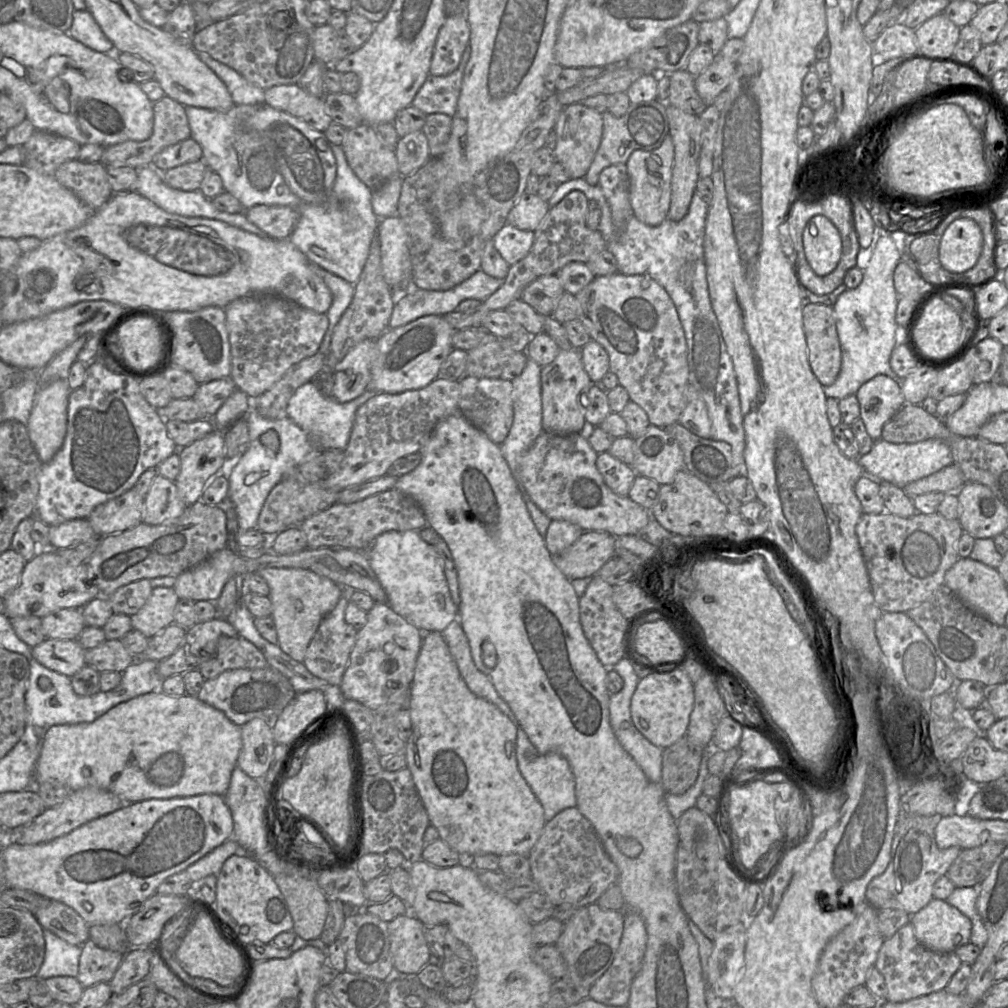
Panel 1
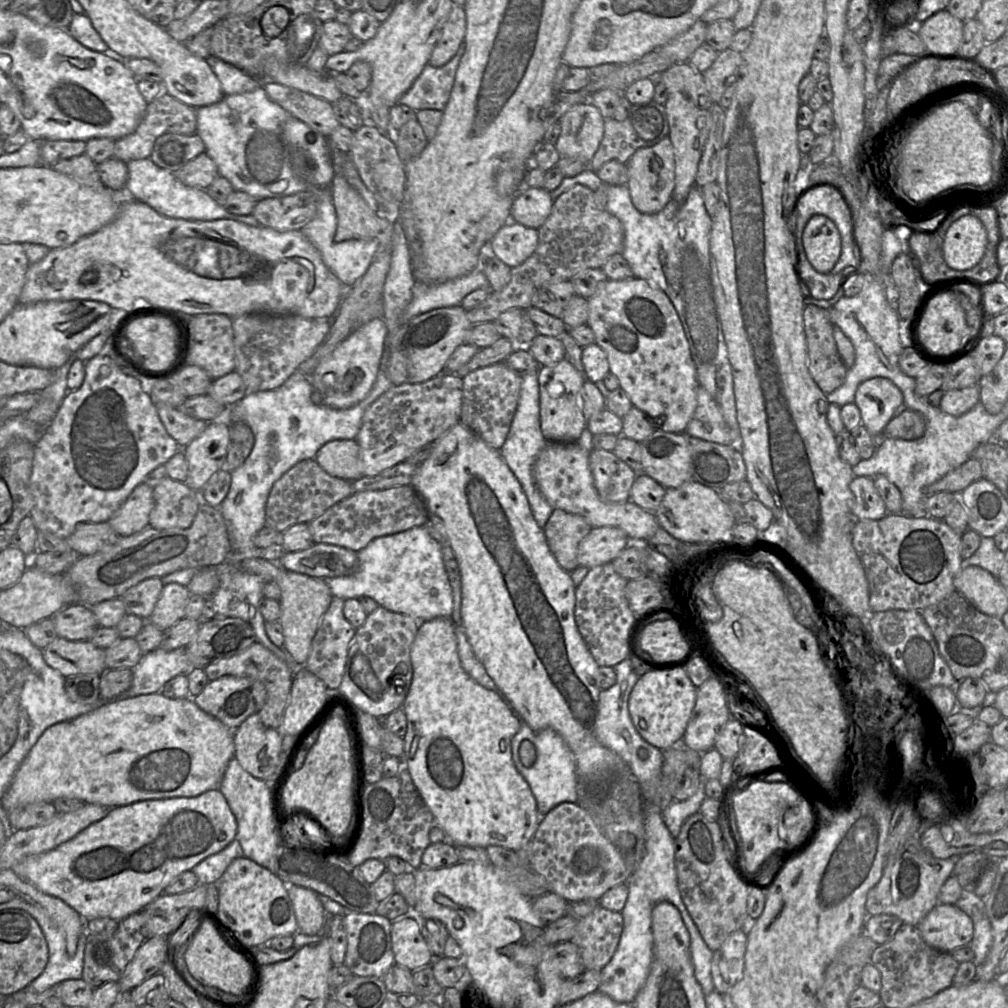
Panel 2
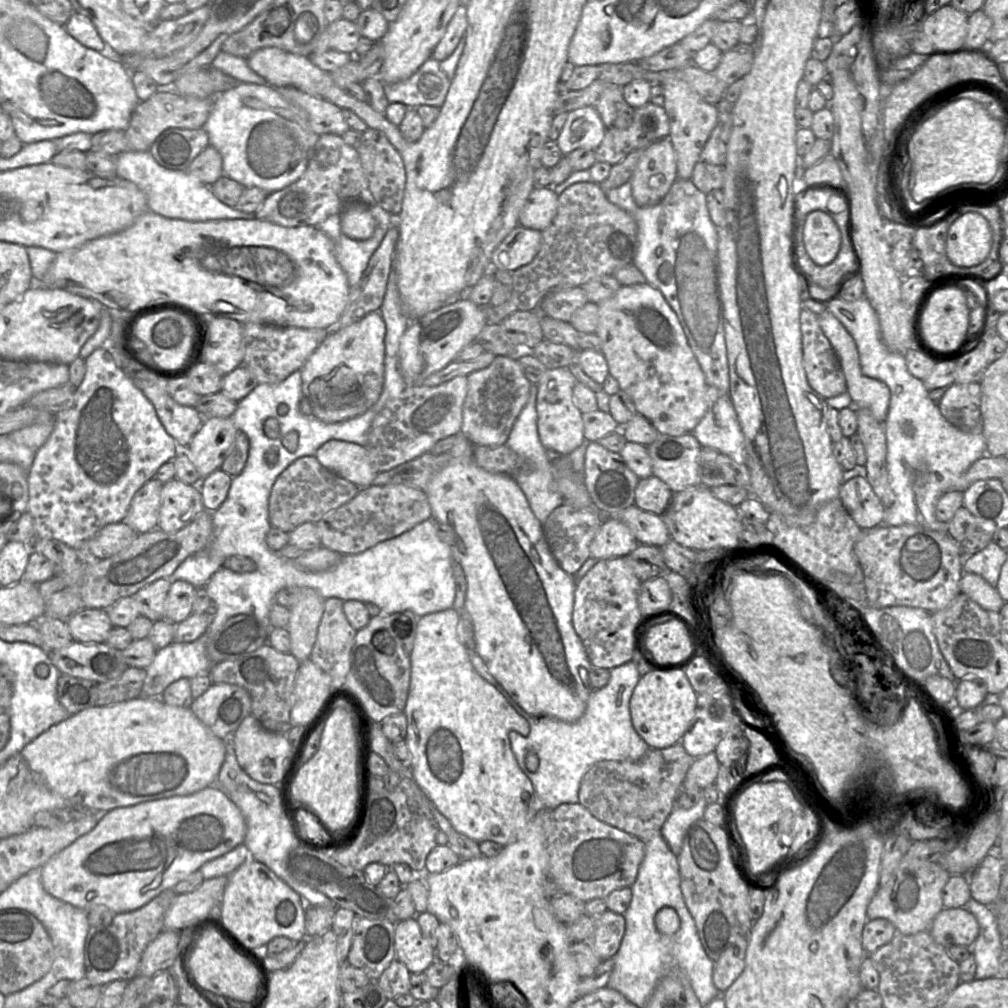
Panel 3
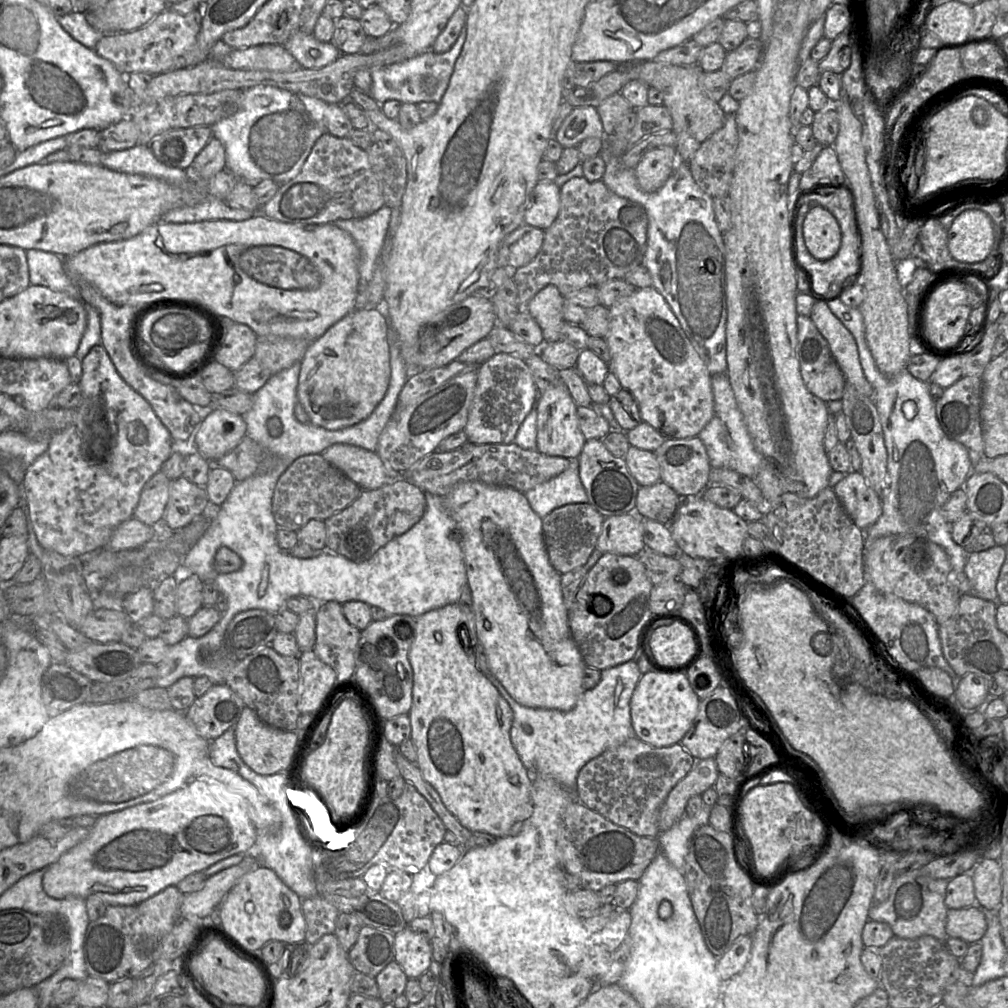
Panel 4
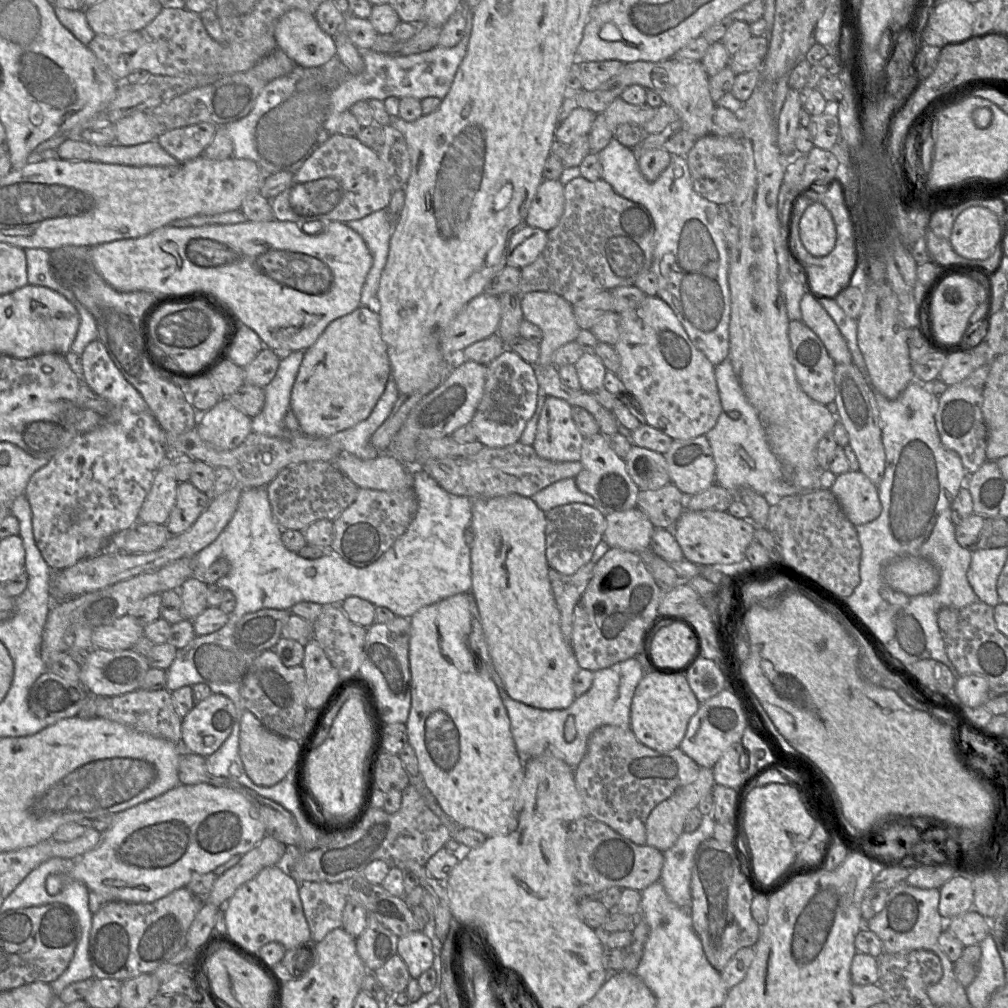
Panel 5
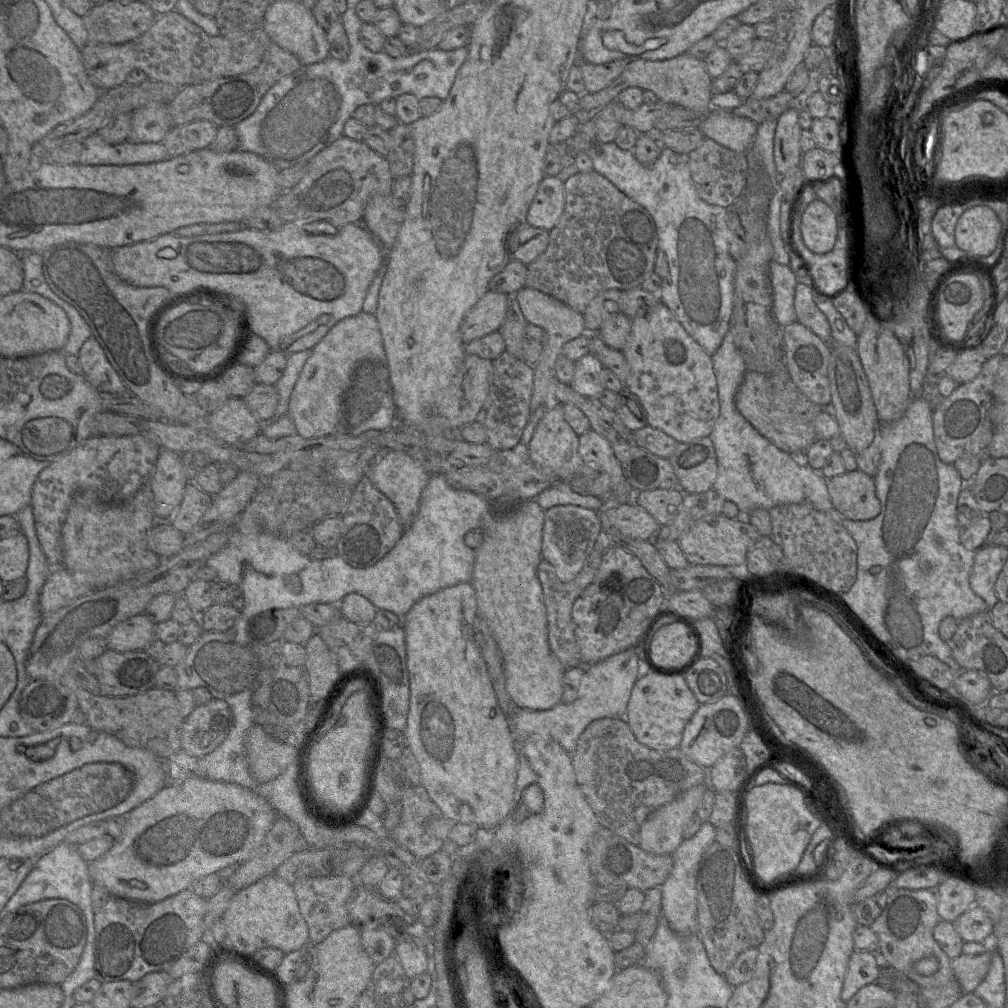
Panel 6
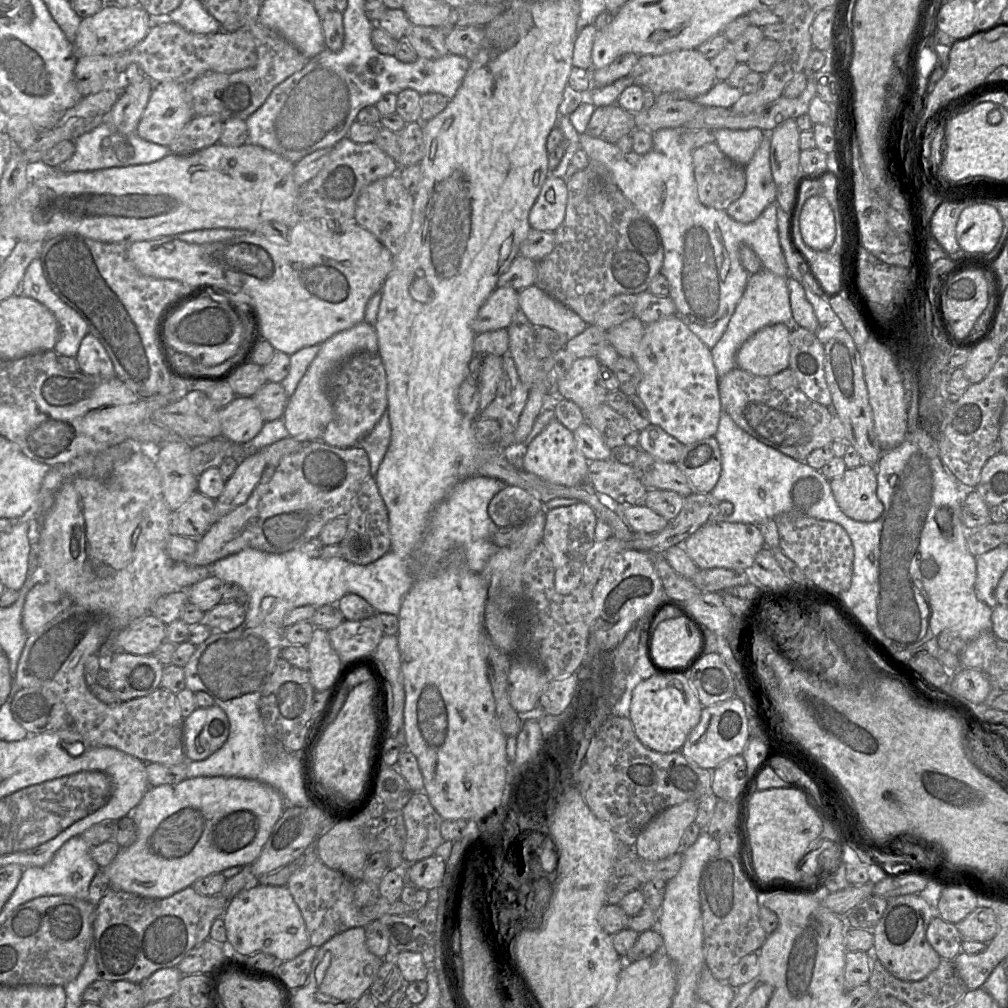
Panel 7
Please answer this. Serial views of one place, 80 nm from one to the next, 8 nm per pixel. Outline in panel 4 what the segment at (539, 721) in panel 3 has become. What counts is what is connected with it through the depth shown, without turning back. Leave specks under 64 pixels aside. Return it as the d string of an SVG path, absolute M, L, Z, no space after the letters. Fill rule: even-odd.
M630 660L600 671L598 685L584 691L575 707L568 712L522 706L492 674L485 675L513 711L511 742L522 764L532 775L550 776L566 789L576 790L578 773L587 762L607 749L636 737L631 722L630 701L642 676L638 665ZM524 724L532 728L530 734L524 732Z

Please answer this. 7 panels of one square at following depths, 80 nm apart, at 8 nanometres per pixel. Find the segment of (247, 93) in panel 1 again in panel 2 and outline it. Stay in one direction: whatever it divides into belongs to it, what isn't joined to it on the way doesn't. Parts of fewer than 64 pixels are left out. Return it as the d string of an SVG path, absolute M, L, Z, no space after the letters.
M210 55L206 62L218 77L225 95L240 94L261 86L261 81L243 70Z

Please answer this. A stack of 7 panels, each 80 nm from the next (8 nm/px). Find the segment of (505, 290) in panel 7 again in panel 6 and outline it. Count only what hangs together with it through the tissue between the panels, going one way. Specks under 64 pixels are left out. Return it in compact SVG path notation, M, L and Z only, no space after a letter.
M487 291L465 315L460 333L465 344L497 331L502 326L509 297L501 292Z

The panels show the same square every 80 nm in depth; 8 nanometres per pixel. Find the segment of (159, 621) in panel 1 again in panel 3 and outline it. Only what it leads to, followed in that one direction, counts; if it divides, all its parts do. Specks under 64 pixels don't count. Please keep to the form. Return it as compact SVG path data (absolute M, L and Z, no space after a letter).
M187 581L172 582L165 601L164 617L174 624L179 624L192 614L192 605L197 588Z

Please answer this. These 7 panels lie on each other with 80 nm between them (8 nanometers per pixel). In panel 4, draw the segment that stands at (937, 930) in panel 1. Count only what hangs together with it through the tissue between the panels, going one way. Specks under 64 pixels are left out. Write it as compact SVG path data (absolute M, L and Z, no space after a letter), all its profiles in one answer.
M976 902L970 907L948 909L945 929L948 937L961 939L968 945L977 943L987 930L984 911Z

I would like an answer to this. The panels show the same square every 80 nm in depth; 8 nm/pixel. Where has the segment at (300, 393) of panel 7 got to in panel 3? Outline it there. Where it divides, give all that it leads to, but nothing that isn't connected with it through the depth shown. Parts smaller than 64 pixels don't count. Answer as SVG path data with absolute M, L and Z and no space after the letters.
M371 312L355 323L329 334L301 368L303 398L307 398L312 415L326 423L337 423L365 413L379 399L384 384L385 323L379 312Z

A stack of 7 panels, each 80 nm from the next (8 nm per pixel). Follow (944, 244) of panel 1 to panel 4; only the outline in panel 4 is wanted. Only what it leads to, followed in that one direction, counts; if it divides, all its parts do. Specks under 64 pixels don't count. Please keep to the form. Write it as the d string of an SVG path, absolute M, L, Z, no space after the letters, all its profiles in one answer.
M968 209L953 221L947 237L948 249L956 261L978 263L984 261L995 245L994 223L980 209Z

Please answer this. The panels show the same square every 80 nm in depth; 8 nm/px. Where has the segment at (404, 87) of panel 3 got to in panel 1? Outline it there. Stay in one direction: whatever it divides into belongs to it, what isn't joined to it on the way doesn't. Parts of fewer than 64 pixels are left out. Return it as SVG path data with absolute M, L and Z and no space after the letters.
M468 43L456 70L446 76L429 74L411 105L425 114L443 113L452 117L457 109L464 70L471 54Z

